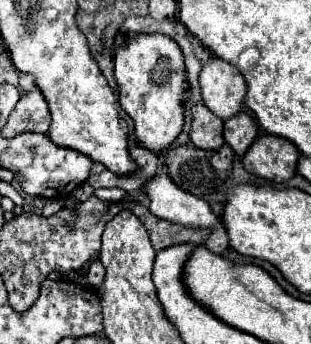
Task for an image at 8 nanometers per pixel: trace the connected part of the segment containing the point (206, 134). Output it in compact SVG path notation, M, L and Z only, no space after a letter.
M203 103L193 107L189 141L199 149L219 149L223 145L223 121Z

